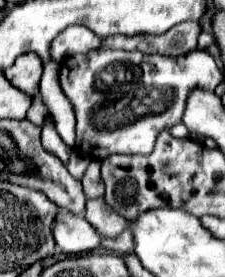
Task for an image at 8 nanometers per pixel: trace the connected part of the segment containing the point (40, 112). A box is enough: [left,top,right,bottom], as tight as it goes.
[28,98,50,124]

